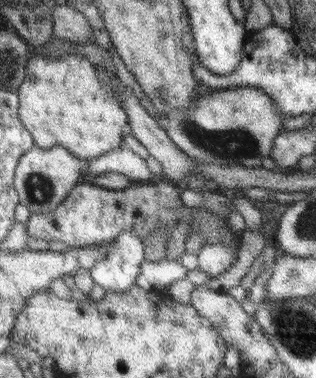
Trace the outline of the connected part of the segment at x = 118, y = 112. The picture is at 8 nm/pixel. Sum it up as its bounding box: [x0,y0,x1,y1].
[19,52,128,160]

